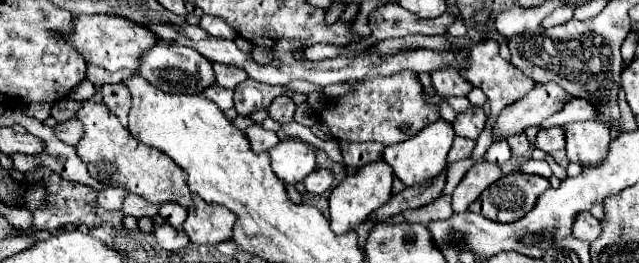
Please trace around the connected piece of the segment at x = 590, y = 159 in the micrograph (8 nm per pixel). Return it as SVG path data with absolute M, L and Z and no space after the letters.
M582 121L566 125L566 155L570 163L582 167L598 167L608 155L608 145L612 137L604 123Z

